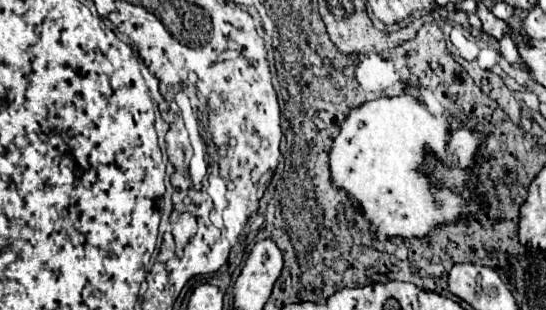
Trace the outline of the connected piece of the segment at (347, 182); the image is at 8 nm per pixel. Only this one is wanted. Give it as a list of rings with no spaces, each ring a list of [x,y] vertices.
[[[397,95],[391,99],[373,99],[353,109],[341,125],[341,133],[337,135],[329,155],[333,183],[345,189],[355,201],[359,201],[361,211],[365,213],[365,217],[371,223],[371,229],[377,233],[381,241],[389,237],[425,237],[429,229],[433,229],[435,225],[457,221],[467,213],[475,213],[479,209],[479,205],[469,199],[469,191],[453,195],[451,191],[435,189],[425,175],[417,173],[417,165],[423,163],[427,149],[431,149],[433,155],[437,155],[447,165],[469,167],[475,163],[475,153],[481,145],[481,135],[463,127],[449,127],[449,123],[449,117],[431,115],[427,107],[423,107],[411,95]]]

